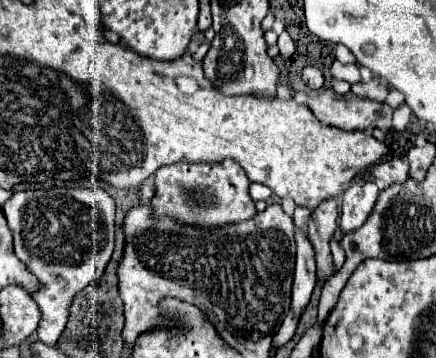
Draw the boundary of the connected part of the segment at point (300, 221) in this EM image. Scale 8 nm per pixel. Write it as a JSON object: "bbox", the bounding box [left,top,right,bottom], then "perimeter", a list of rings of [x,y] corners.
{"bbox":[292,207,310,231],"perimeter":[[[296,207],[294,209],[294,215],[292,215],[292,219],[294,219],[294,225],[296,225],[296,229],[300,229],[300,231],[306,231],[306,223],[308,223],[308,217],[310,217],[310,209],[302,209],[302,207]]]}

